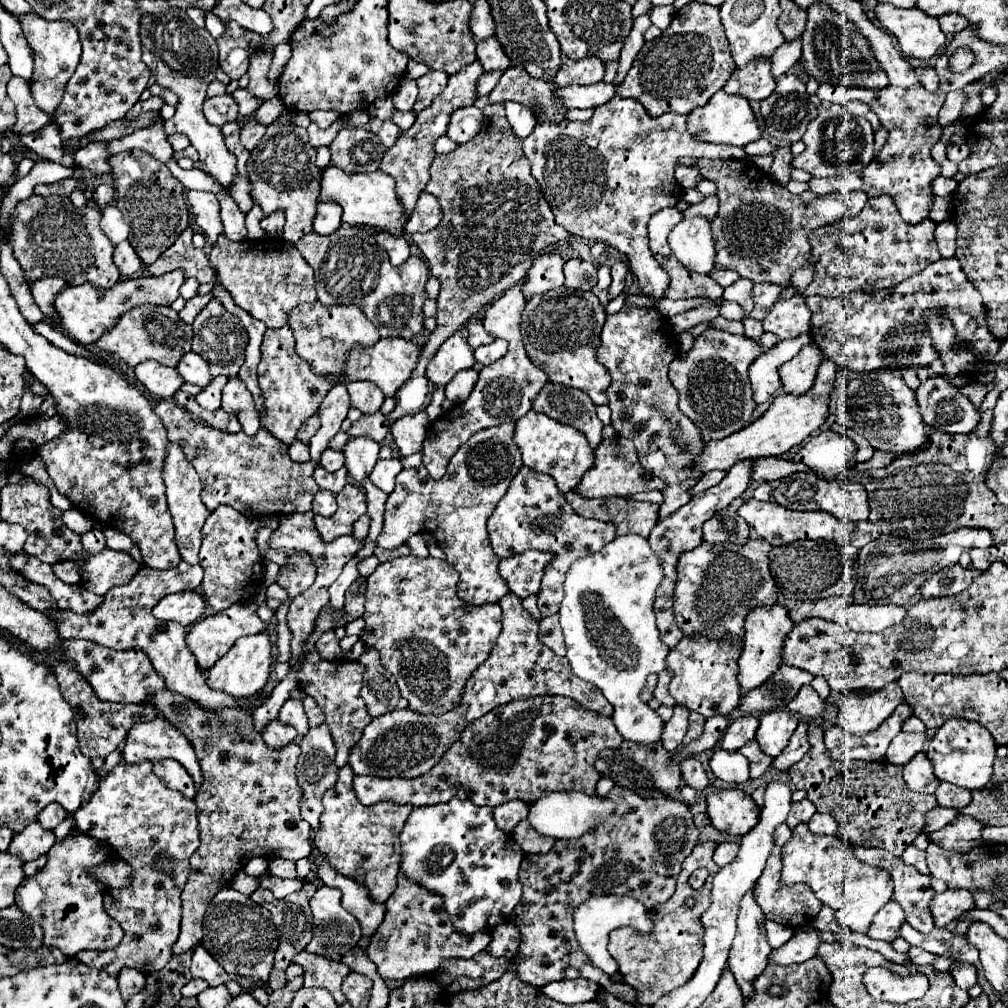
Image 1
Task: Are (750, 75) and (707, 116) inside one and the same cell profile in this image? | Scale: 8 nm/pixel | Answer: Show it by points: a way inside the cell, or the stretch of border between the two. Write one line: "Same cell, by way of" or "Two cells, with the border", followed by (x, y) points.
Two cells, with the border (724, 88), (724, 91), (726, 91), (726, 93), (741, 95), (742, 97), (746, 97), (746, 99), (749, 99), (750, 101)

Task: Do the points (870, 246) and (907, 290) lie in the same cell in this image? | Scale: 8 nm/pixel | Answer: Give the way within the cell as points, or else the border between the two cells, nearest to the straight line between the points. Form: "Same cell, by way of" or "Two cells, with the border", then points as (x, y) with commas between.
Two cells, with the border (809, 297), (843, 297), (854, 291), (877, 292), (877, 290), (891, 289), (902, 283), (902, 281), (921, 273), (928, 265), (943, 258)

